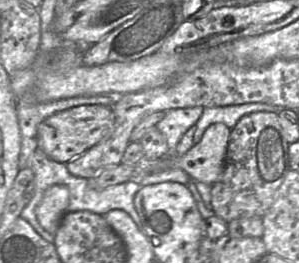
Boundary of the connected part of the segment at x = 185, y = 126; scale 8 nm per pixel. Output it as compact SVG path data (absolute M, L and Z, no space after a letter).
M194 106L170 109L156 124L157 129L165 136L168 144L166 155L175 155L176 147L183 134L195 125L202 115L204 107Z

